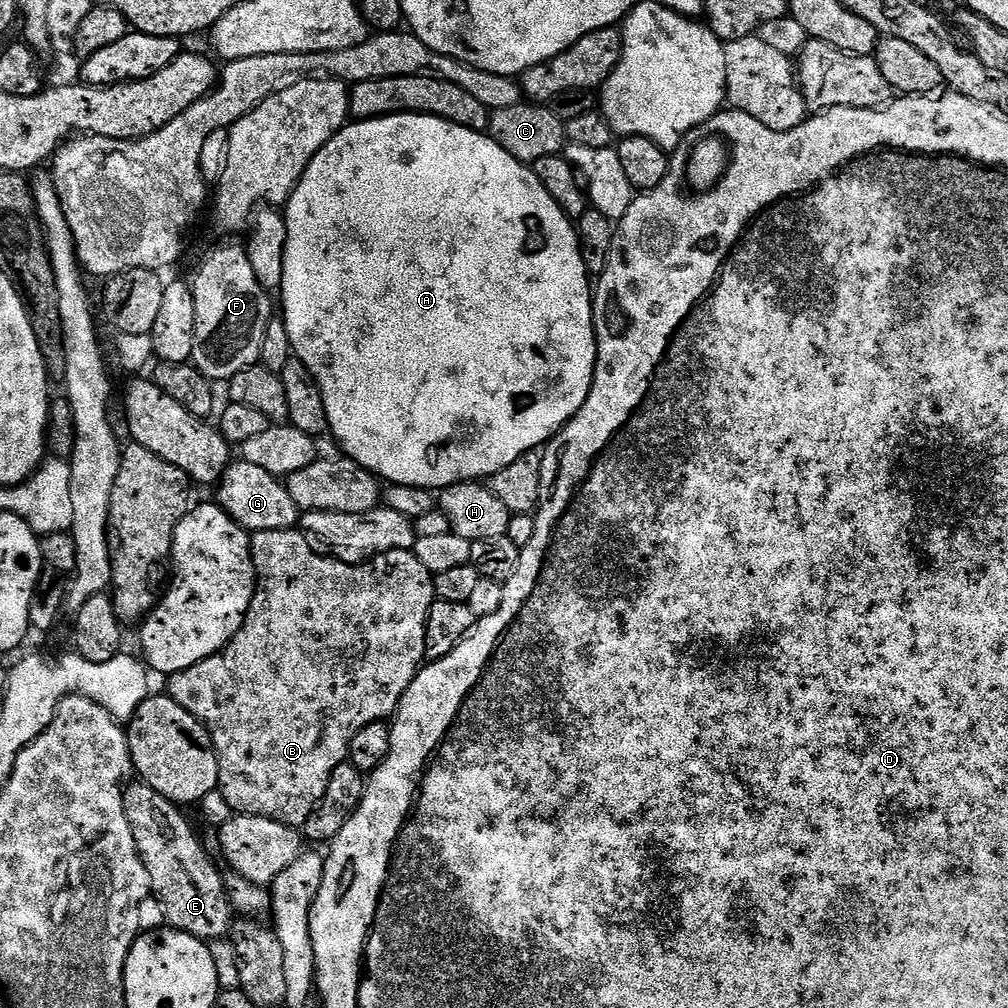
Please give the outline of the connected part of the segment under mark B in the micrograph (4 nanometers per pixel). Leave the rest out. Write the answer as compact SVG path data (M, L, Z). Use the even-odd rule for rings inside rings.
M295 527L288 529L262 530L261 532L251 533L252 537L252 561L254 562L254 570L256 571L256 593L250 602L250 610L246 614L246 618L242 622L242 626L232 638L230 642L220 652L214 653L210 658L206 658L202 662L198 662L194 666L190 666L181 672L171 673L167 677L168 688L167 695L174 698L174 702L178 702L178 706L182 706L186 710L190 710L190 714L194 714L194 718L198 718L208 727L210 738L216 747L216 757L220 759L220 787L218 789L224 796L225 802L230 805L233 813L243 814L245 816L270 816L272 819L289 824L290 827L299 829L306 822L306 818L310 818L310 814L314 810L314 806L322 798L322 794L326 794L326 782L330 782L330 774L334 774L334 766L345 763L348 760L348 747L354 738L354 734L358 734L358 730L362 730L362 726L372 724L376 720L387 721L389 717L396 711L396 707L400 704L400 699L406 694L406 690L412 685L412 680L417 672L420 671L425 663L426 657L426 622L428 615L432 609L432 604L436 599L436 581L434 573L426 570L426 566L422 566L422 562L418 562L415 551L412 550L394 550L393 552L382 552L371 557L368 564L347 564L344 560L335 560L332 556L323 556L320 552L315 552L313 541L309 539L303 531L297 530Z

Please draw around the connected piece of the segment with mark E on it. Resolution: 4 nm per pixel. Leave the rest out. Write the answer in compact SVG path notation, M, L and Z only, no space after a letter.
M143 782L129 783L124 789L124 809L130 822L130 830L134 832L134 846L138 846L138 854L142 858L142 866L146 866L146 874L150 874L151 895L162 902L167 923L198 939L211 942L223 940L229 935L234 923L234 909L226 895L226 880L218 869L212 865L210 857L204 853L192 824L183 816L181 809L172 804L158 790Z

